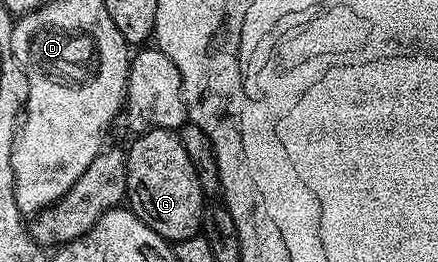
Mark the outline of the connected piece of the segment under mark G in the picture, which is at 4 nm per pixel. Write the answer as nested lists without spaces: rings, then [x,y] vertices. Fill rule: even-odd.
[[[146,130],[143,134],[138,134],[132,139],[134,142],[127,146],[125,163],[127,164],[127,206],[132,210],[133,215],[139,220],[143,220],[143,224],[147,224],[147,228],[151,228],[159,237],[165,239],[166,242],[172,244],[179,240],[187,240],[191,236],[195,236],[201,230],[201,216],[205,212],[207,205],[207,195],[201,190],[199,184],[199,176],[195,176],[195,168],[191,164],[191,156],[187,156],[187,148],[183,148],[180,133],[172,130]]]

